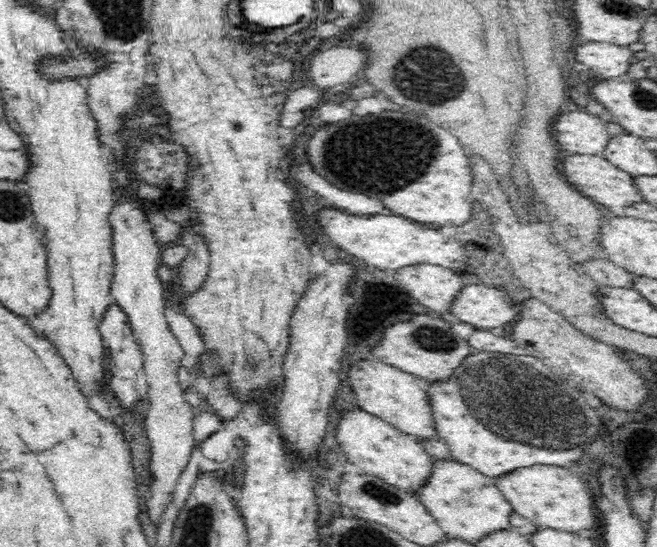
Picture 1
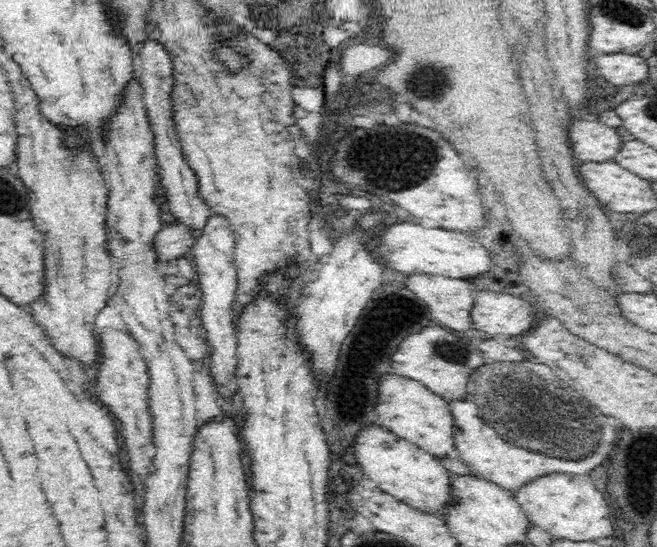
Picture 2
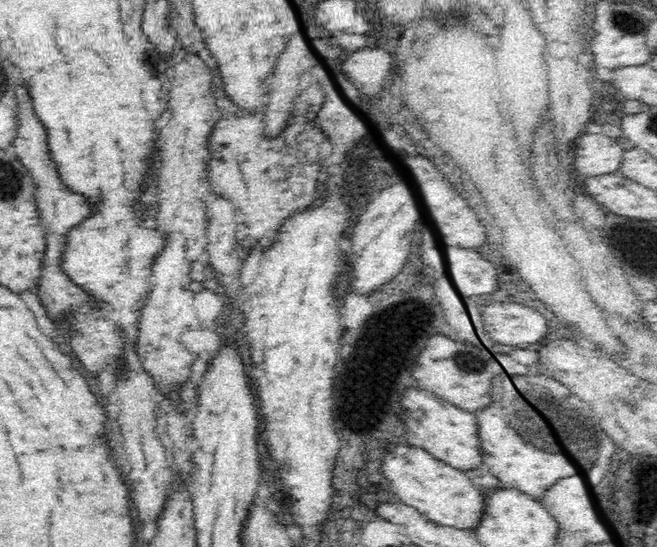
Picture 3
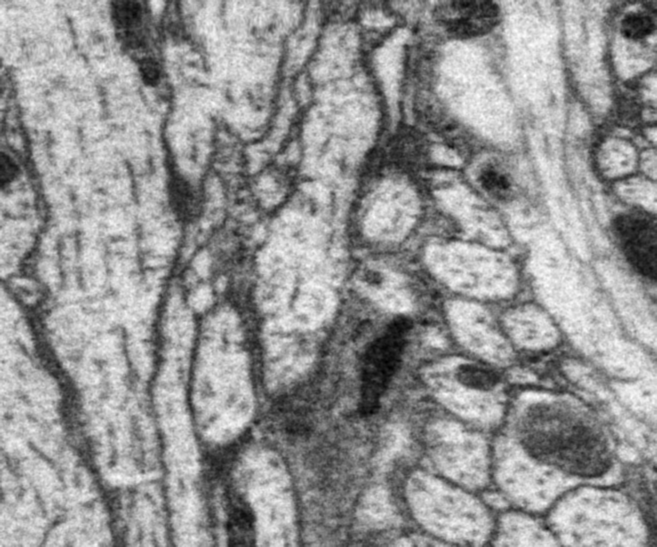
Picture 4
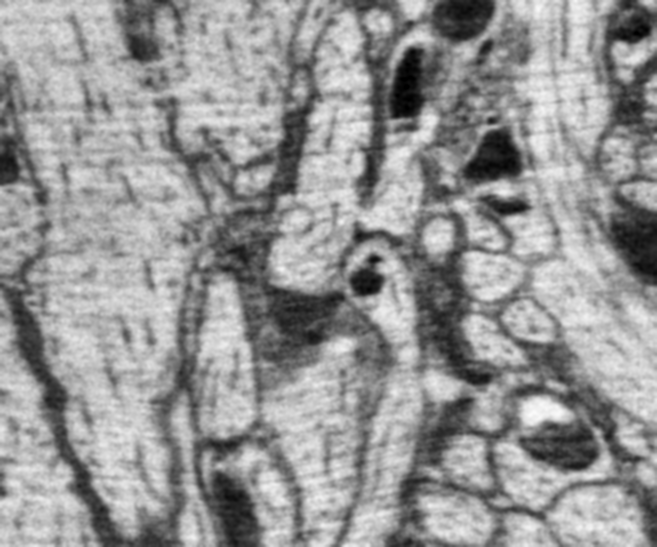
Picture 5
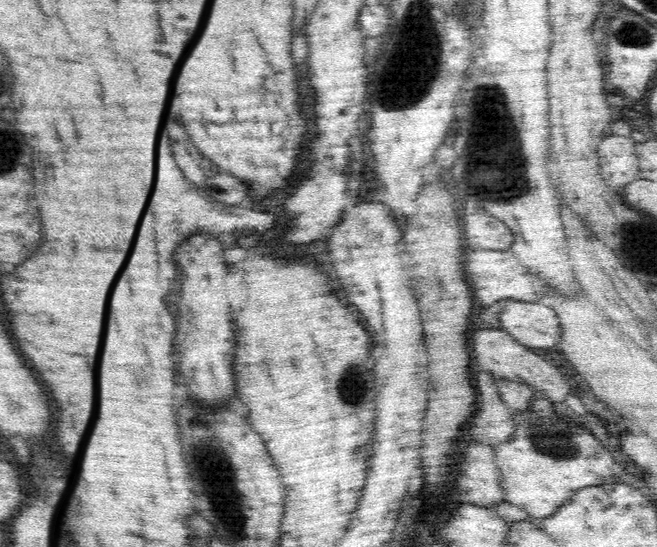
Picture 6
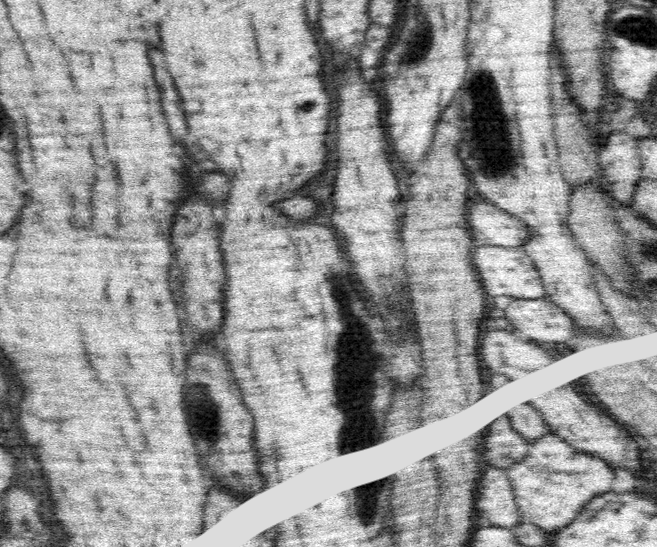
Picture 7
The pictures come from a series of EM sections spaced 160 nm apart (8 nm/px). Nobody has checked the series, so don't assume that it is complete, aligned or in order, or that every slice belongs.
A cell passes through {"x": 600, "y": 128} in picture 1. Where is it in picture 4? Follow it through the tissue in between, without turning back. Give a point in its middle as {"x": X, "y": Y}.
{"x": 617, "y": 158}

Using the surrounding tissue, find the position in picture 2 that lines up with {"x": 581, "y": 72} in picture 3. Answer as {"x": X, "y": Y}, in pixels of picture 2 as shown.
{"x": 587, "y": 68}

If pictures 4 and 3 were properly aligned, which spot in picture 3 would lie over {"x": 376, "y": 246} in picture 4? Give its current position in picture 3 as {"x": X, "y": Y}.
{"x": 390, "y": 237}

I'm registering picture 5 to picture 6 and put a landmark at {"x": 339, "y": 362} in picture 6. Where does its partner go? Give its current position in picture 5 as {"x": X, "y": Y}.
{"x": 346, "y": 364}

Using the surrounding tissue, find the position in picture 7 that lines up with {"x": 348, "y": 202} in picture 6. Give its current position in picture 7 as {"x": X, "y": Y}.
{"x": 349, "y": 191}

